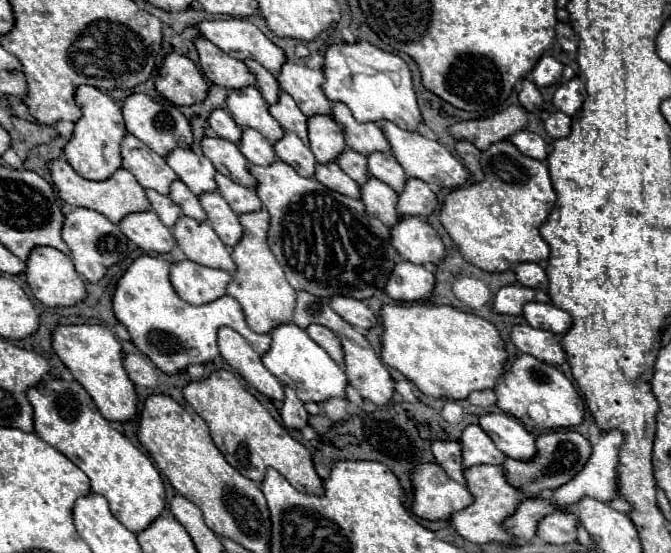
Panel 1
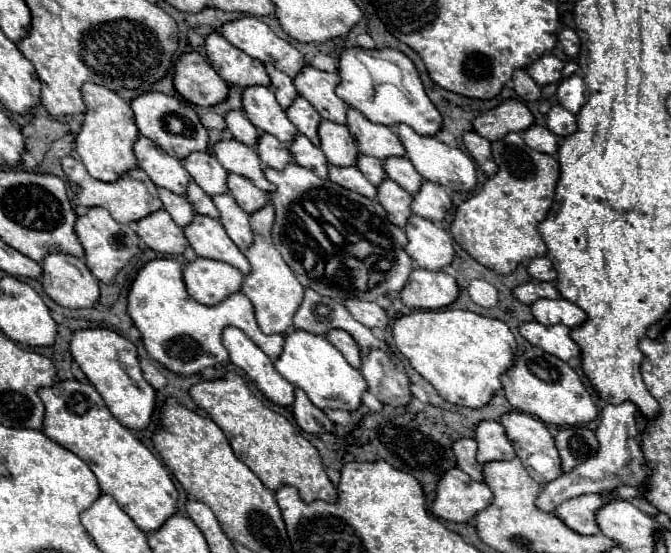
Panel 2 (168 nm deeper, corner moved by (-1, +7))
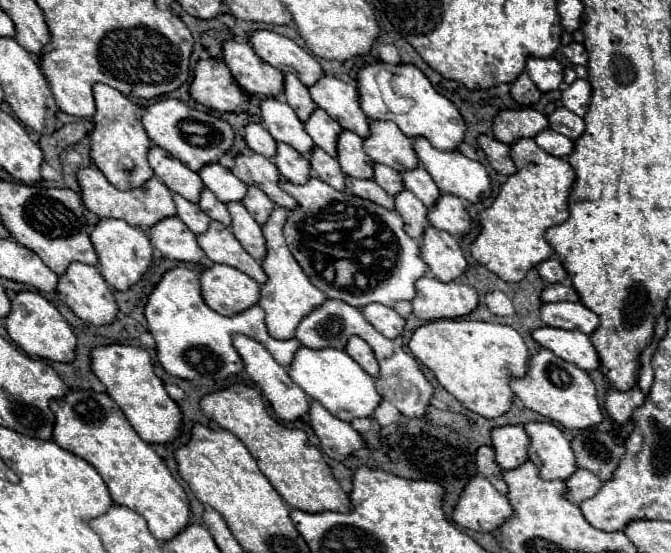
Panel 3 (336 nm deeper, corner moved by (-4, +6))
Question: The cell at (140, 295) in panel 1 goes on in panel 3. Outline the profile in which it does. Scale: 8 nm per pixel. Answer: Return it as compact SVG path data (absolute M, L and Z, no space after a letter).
M176 267L164 273L160 283L154 287L152 295L148 297L146 309L144 309L148 331L156 339L156 351L158 361L162 367L180 379L228 379L230 375L238 375L242 371L242 359L238 351L232 345L232 337L236 333L244 333L264 347L268 347L268 353L282 365L288 367L294 359L294 353L300 347L300 341L288 339L278 341L268 335L266 323L264 323L264 309L260 305L254 305L246 309L244 313L238 313L234 317L224 317L216 311L212 311L202 295L200 295L200 277L196 271L186 267Z

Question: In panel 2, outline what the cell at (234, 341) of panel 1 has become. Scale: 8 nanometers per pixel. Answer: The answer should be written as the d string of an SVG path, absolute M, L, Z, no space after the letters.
M227 326L223 330L223 346L229 352L229 360L239 366L273 404L293 404L293 386L275 370L265 352L255 346L243 330Z

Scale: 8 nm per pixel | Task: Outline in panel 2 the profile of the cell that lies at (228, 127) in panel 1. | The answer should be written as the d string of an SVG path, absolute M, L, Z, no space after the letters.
M231 110L225 114L225 122L227 122L227 130L233 134L235 140L247 144L247 146L255 146L257 144L257 128L249 122L249 118L245 116L243 110Z

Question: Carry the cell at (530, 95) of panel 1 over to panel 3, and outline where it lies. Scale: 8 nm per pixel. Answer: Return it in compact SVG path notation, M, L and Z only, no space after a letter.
M526 71L512 83L510 95L518 105L524 105L524 107L534 105L540 99L540 91L536 89L536 85L532 83L532 79L528 77Z

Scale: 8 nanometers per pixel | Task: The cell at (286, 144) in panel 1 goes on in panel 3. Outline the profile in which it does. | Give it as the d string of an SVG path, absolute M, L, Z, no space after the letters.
M316 147L316 149L312 151L312 155L310 155L310 165L312 165L312 169L318 173L318 177L320 177L322 181L326 181L330 187L334 187L334 189L338 189L338 191L344 191L344 189L346 189L346 185L344 185L346 175L342 173L340 163L338 163L334 157L330 157L328 153L324 153L324 149Z

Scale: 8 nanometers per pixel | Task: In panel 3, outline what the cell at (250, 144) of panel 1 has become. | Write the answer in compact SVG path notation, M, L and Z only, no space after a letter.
M278 143L278 153L272 161L278 167L280 175L294 185L304 185L312 175L310 161L286 143Z

